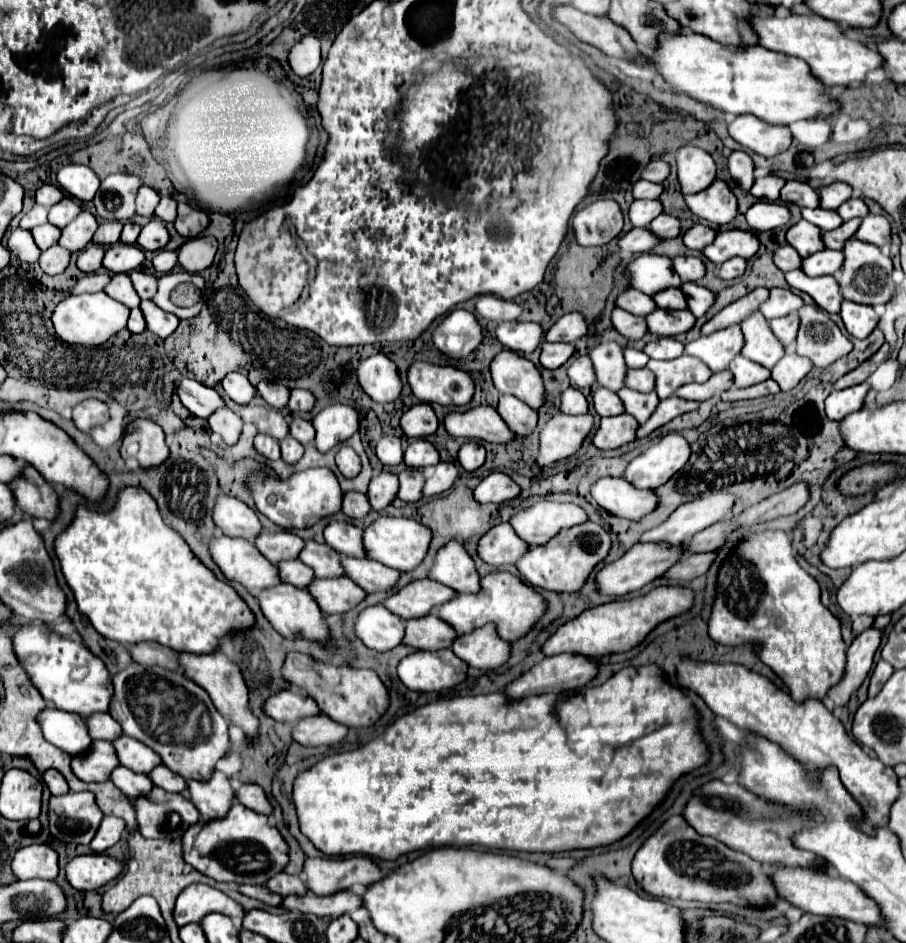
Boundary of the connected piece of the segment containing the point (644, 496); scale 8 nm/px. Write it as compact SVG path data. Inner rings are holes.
M623 477L597 479L591 485L591 497L599 503L599 507L627 519L641 519L641 515L647 515L657 505L653 491L635 489Z

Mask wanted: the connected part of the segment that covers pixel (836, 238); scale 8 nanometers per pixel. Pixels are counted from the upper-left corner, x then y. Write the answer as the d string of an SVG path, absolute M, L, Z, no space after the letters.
M851 219L851 221L845 221L841 227L823 233L821 239L823 239L825 249L841 249L845 239L849 239L857 231L859 225L861 225L861 219Z

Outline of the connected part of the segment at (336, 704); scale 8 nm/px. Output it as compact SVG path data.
M291 651L283 661L283 679L303 689L317 705L319 711L345 727L365 727L377 721L389 705L387 689L371 669L357 669L349 665L333 665L331 661L317 661L307 653Z

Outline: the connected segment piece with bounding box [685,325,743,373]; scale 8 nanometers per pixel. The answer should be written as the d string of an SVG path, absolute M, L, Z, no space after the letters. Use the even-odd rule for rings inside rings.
M731 325L727 329L715 331L711 335L705 335L705 337L699 337L699 339L687 343L685 345L685 355L697 357L713 373L717 373L721 369L727 369L729 361L735 355L739 355L741 343L743 343L741 327L739 325Z

